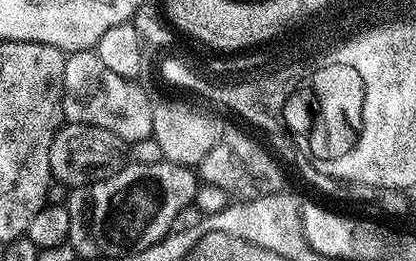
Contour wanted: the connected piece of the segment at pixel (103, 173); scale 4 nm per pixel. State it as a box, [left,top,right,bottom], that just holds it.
[50,122,129,189]

